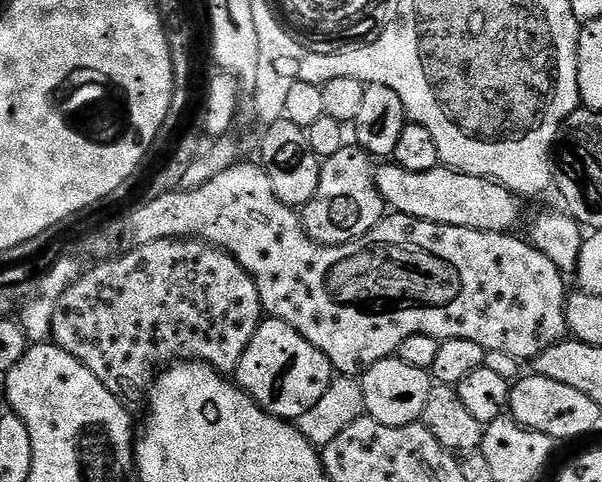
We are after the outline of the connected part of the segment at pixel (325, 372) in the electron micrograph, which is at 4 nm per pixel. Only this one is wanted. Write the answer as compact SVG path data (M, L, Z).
M264 319L255 338L247 346L235 373L236 383L267 414L281 420L297 421L307 414L335 379L333 363L307 338L303 338L287 322Z

